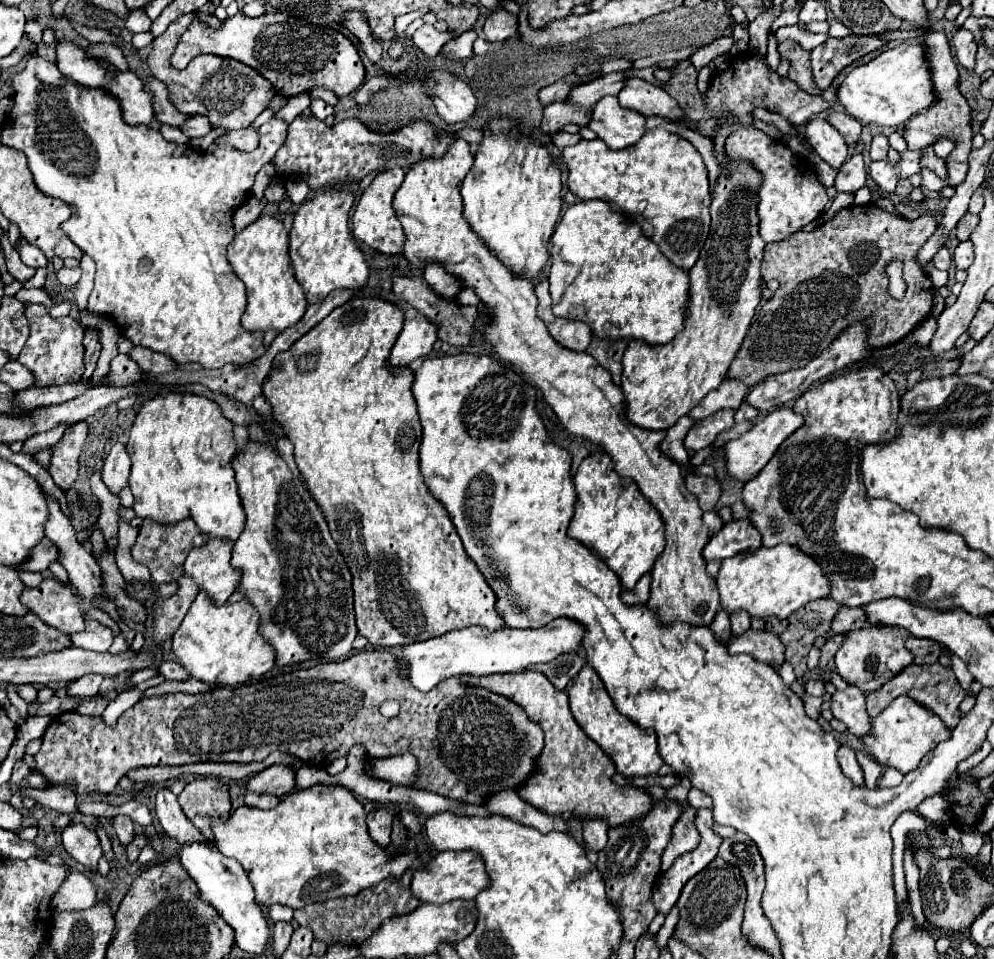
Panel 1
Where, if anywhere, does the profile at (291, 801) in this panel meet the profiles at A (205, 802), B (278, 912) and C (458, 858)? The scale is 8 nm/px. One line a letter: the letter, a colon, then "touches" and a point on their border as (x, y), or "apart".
A: touches (213, 822)
B: touches (281, 904)
C: touches (421, 869)

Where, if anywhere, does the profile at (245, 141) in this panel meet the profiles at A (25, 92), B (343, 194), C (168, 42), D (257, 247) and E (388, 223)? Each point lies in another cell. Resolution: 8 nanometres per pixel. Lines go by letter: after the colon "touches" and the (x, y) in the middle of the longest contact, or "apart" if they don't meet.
A: touches (243, 151)
B: apart
C: touches (239, 128)
D: apart
E: apart

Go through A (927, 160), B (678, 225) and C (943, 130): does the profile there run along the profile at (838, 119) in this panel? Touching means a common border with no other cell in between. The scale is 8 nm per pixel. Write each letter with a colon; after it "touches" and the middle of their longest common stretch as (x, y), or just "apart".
A: apart
B: apart
C: apart

